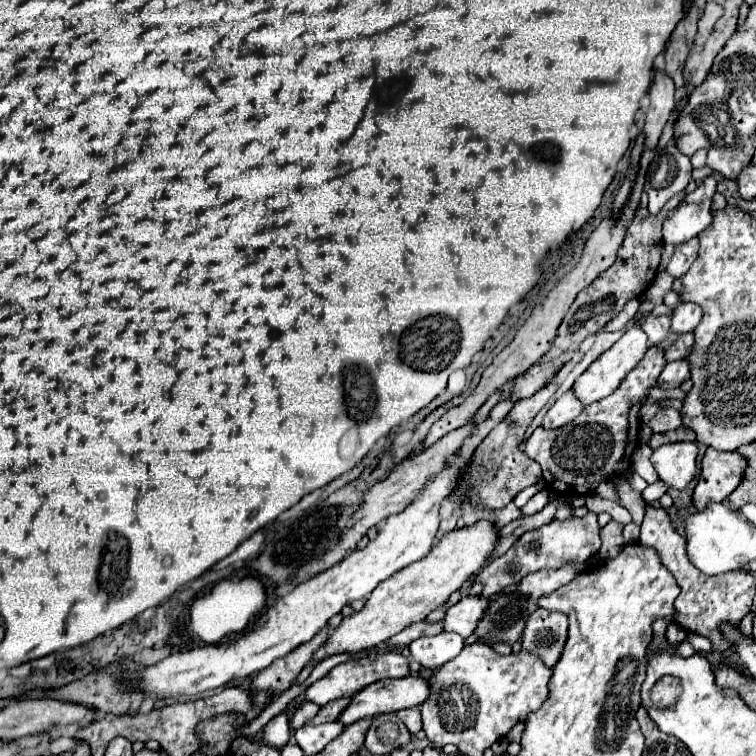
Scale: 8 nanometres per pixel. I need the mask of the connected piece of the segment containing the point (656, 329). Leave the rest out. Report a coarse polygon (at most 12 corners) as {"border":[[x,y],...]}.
{"border":[[640,316],[652,346],[660,346],[672,336],[668,316]]}

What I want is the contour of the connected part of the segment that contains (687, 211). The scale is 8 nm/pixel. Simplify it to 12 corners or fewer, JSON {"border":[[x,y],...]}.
{"border":[[708,176],[668,214],[666,244],[684,244],[712,224],[716,180]]}

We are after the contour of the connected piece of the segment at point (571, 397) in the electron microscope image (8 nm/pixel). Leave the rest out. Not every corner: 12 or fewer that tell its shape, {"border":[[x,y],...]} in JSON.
{"border":[[572,390],[544,416],[544,428],[560,428],[584,410]]}

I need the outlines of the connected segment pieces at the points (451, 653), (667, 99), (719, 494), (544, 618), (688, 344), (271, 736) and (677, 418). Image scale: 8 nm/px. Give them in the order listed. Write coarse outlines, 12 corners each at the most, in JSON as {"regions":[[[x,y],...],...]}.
{"regions":[[[440,632],[410,644],[422,668],[438,670],[460,654],[464,638]],[[656,72],[644,150],[654,150],[674,108],[674,82]],[[708,448],[694,506],[724,502],[744,480],[746,458]],[[536,610],[524,628],[522,650],[548,668],[562,656],[568,618]],[[692,332],[678,336],[666,350],[668,362],[682,360],[694,348]],[[288,710],[276,714],[262,730],[262,742],[274,748],[290,740]],[[658,410],[650,420],[654,432],[682,428],[680,410]]]}

